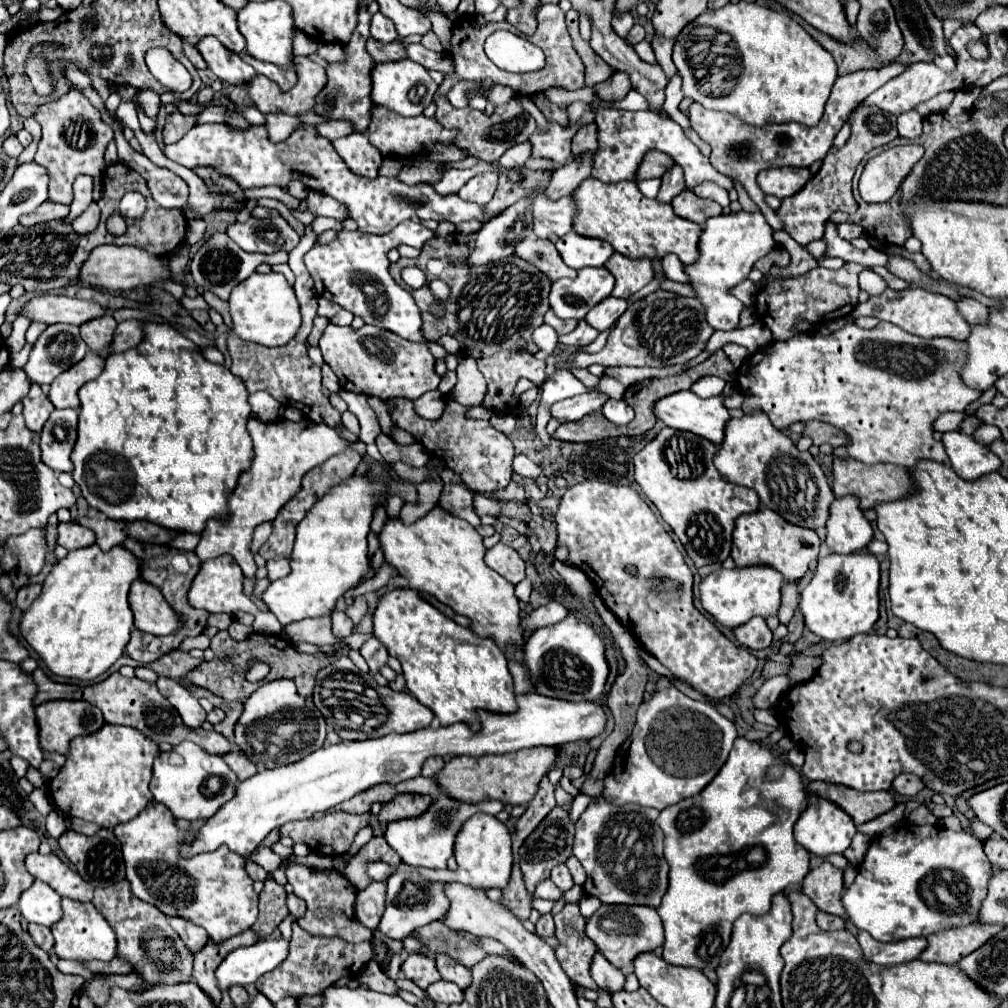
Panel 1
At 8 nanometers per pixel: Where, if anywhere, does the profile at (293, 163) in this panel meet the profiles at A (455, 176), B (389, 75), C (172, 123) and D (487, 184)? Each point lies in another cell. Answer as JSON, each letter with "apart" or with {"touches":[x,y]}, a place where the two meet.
{"A":{"touches":[442,194]},"B":"apart","C":{"touches":[182,136]},"D":{"touches":[469,200]}}

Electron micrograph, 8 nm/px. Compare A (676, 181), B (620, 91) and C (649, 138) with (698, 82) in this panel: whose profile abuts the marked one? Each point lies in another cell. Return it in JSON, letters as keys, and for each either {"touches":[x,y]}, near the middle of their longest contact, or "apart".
{"A":"apart","B":"apart","C":"apart"}

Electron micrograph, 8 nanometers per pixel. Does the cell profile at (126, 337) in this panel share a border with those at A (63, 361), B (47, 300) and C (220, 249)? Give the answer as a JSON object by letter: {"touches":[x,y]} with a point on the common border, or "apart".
{"A":"apart","B":"apart","C":"apart"}

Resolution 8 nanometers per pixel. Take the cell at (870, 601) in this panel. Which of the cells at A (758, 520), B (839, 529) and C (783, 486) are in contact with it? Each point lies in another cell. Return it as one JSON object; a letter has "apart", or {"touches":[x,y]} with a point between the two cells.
{"A":{"touches":[814,564]},"B":{"touches":[849,553]},"C":"apart"}

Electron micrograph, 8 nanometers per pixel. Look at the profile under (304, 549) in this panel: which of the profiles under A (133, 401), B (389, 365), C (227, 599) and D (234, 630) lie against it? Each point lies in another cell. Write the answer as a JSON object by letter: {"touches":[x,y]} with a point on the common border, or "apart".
{"A":"apart","B":"apart","C":{"touches":[276,618]},"D":"apart"}

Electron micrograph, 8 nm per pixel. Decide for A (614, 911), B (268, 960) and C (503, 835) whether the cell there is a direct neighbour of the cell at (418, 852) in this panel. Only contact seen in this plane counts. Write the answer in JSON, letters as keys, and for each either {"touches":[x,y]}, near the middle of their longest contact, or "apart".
{"A":"apart","B":"apart","C":{"touches":[463,822]}}

